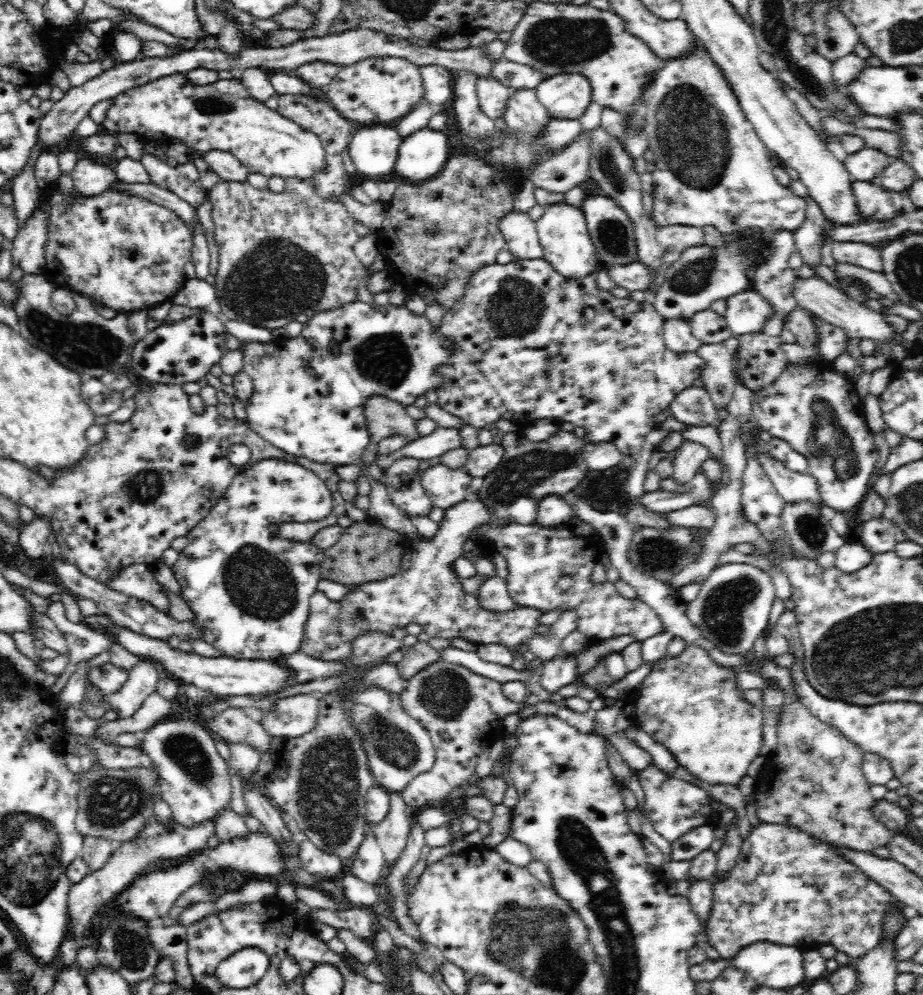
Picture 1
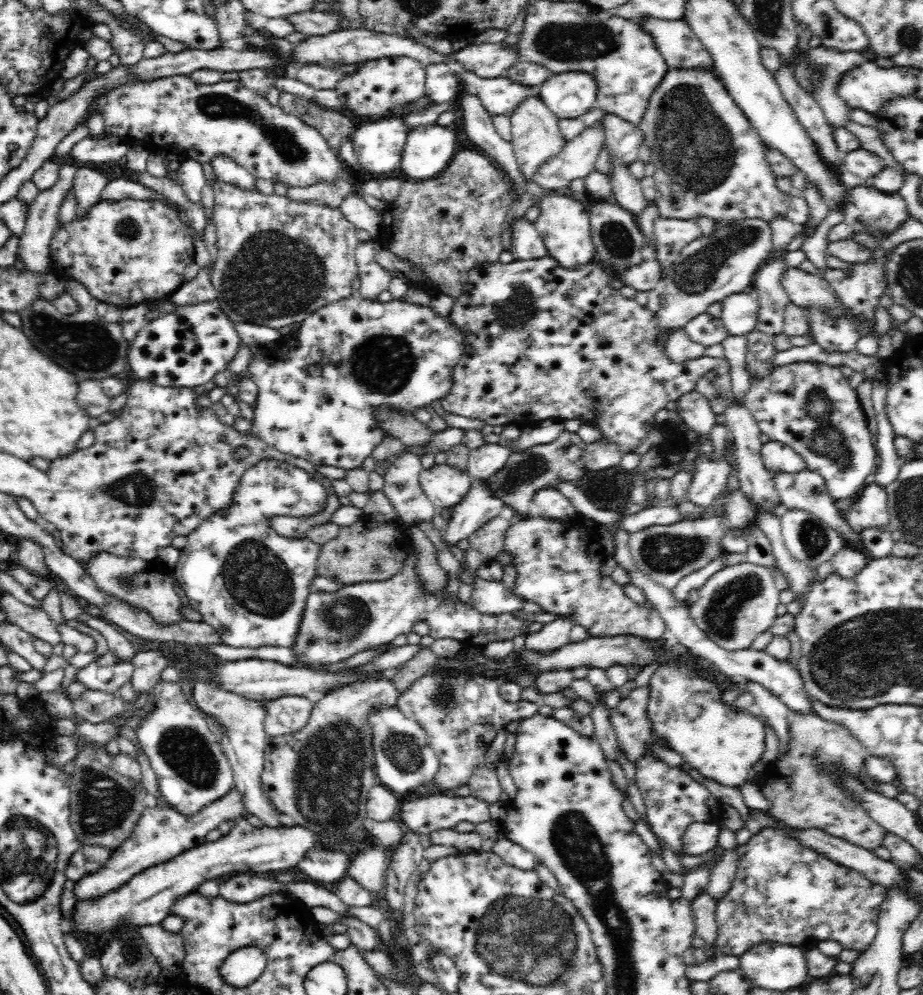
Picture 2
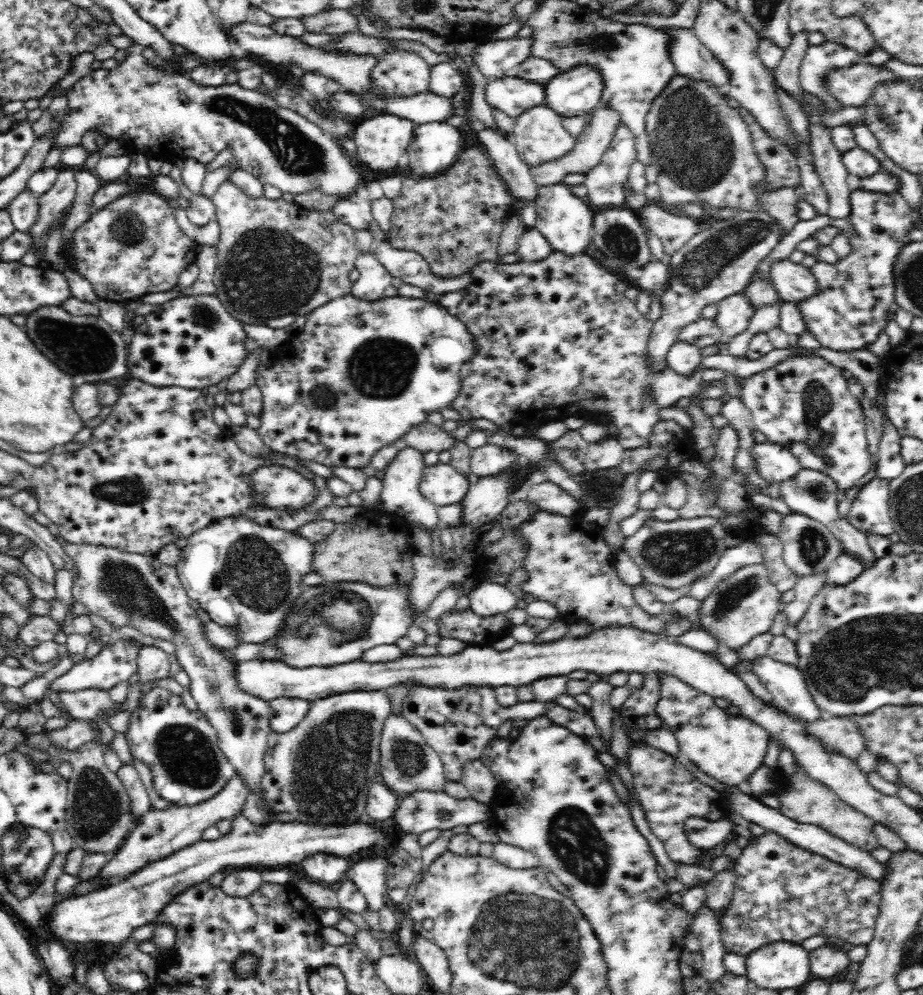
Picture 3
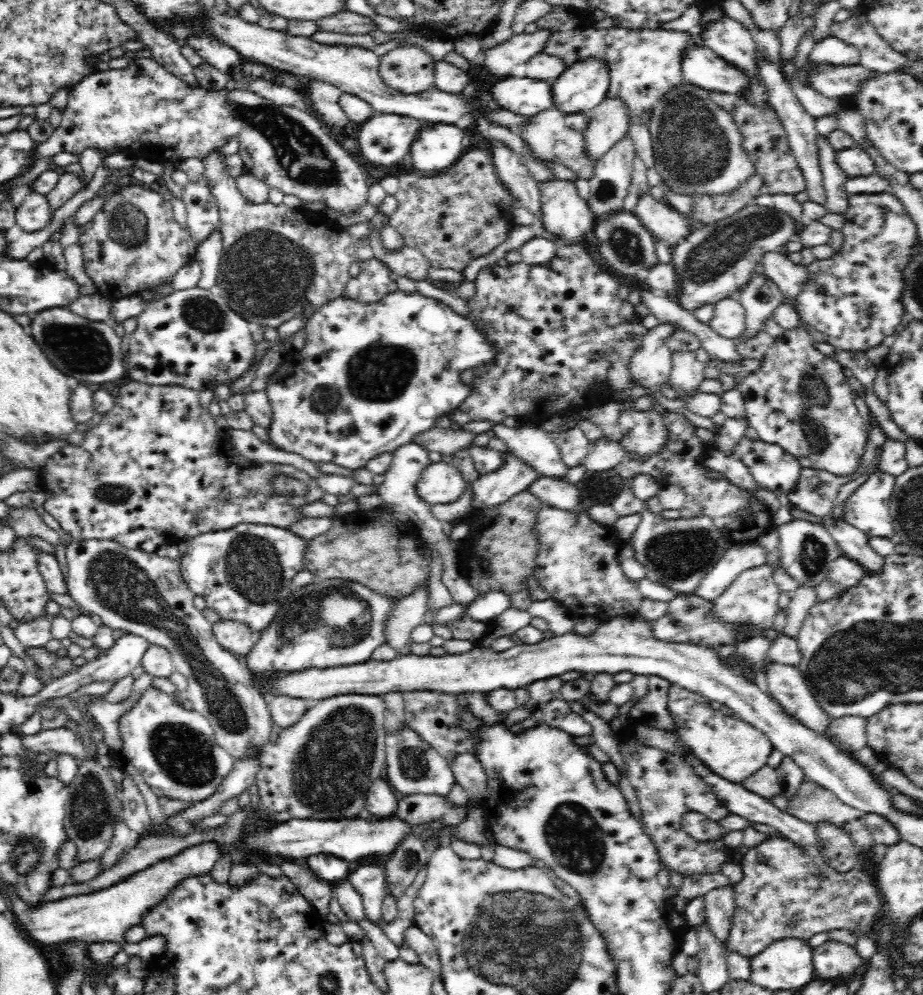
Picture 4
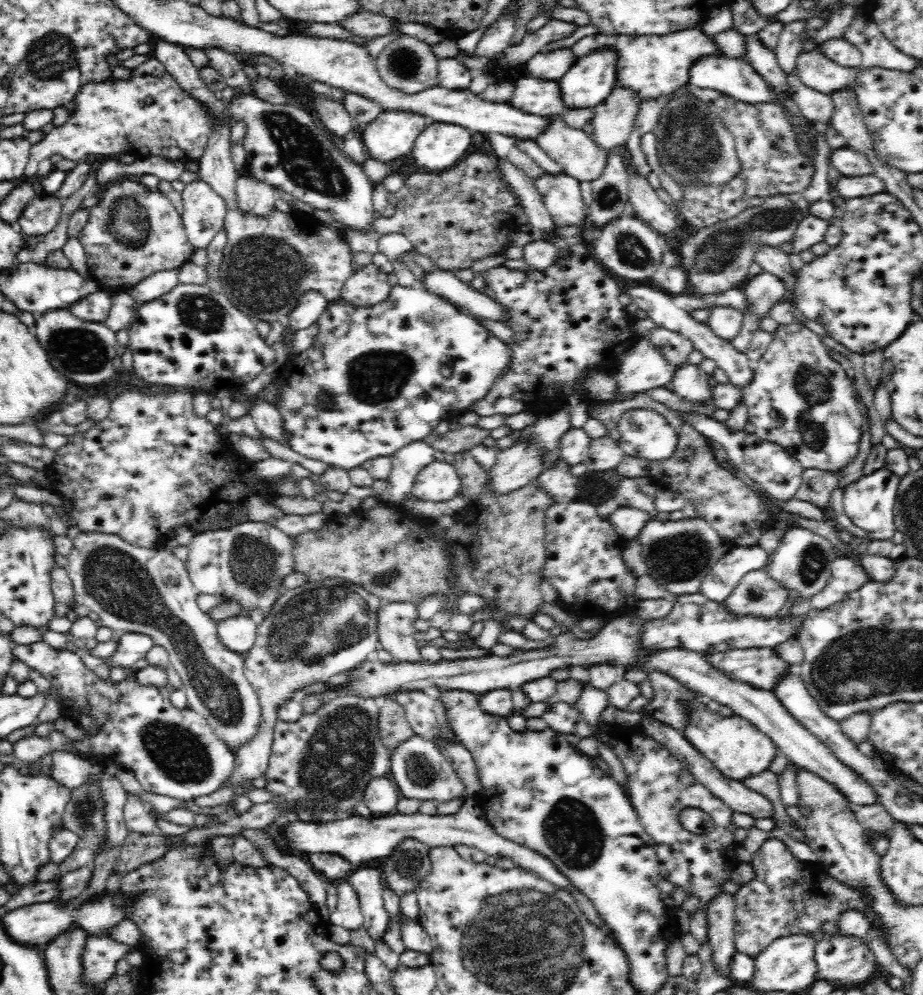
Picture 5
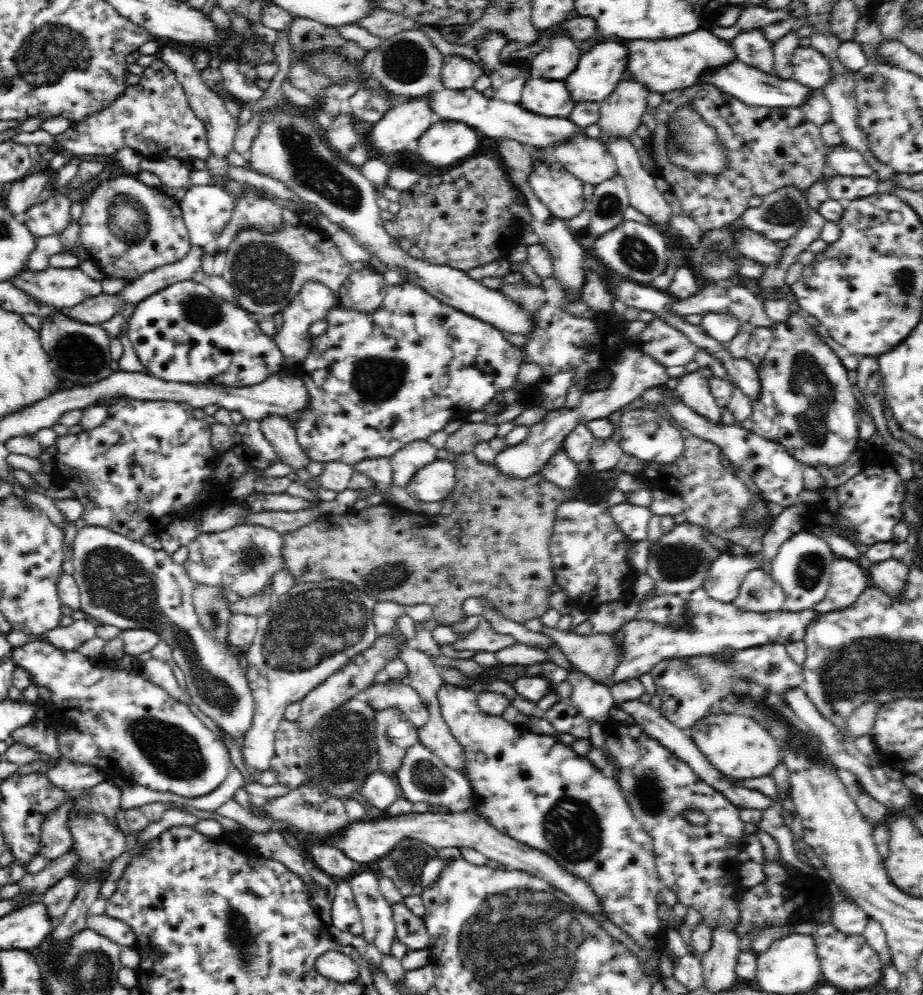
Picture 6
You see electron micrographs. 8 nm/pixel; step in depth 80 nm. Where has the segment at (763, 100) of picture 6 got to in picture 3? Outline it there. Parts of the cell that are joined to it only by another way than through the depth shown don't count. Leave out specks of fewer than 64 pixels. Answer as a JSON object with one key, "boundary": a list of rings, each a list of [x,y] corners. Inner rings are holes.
{"boundary":[[[686,28],[658,29],[670,37],[668,56],[674,63],[677,74],[696,80],[705,80],[720,89],[728,84],[728,73],[691,30]]]}

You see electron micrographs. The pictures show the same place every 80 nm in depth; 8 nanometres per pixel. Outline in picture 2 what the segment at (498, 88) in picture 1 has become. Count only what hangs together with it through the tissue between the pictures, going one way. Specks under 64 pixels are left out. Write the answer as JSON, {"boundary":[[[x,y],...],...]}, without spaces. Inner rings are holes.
{"boundary":[[[470,71],[465,72],[462,85],[476,90],[475,95],[492,117],[509,116],[526,96],[537,95],[537,89],[509,81],[506,77],[480,78]]]}

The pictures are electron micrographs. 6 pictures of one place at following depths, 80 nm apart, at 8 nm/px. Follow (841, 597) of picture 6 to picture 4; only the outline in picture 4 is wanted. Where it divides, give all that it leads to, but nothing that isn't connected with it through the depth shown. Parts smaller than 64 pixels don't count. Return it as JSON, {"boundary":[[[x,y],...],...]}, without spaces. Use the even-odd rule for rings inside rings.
{"boundary":[[[841,555],[831,563],[828,574],[817,585],[817,600],[830,600],[842,590],[856,586],[867,572],[856,560]]]}

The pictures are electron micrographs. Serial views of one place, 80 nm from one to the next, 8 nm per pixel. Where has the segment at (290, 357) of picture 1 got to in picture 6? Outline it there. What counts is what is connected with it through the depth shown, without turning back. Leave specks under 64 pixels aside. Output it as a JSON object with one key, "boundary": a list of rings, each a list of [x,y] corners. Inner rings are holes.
{"boundary":[[[402,282],[390,285],[380,308],[374,312],[360,312],[353,308],[346,308],[339,303],[323,318],[326,321],[326,330],[312,338],[310,350],[306,354],[304,362],[300,363],[304,378],[300,378],[306,386],[309,395],[309,406],[299,410],[299,416],[292,419],[293,430],[300,449],[311,460],[318,462],[342,462],[354,466],[364,459],[393,455],[396,451],[405,448],[415,441],[426,440],[431,434],[443,430],[449,420],[464,419],[473,411],[482,411],[501,391],[510,389],[517,384],[518,371],[522,363],[522,351],[520,347],[506,341],[500,329],[493,324],[478,320],[478,317],[470,316],[465,312],[452,308],[439,298],[432,296],[420,285]]]}

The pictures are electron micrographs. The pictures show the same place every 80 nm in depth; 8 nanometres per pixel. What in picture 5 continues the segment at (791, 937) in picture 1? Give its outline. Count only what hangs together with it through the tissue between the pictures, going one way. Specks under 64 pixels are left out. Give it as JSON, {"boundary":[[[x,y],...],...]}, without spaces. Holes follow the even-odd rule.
{"boundary":[[[766,840],[762,847],[748,861],[748,864],[754,869],[754,879],[740,886],[735,896],[735,904],[737,911],[735,914],[734,928],[734,947],[736,952],[744,953],[748,956],[755,957],[762,949],[765,949],[773,940],[792,935],[812,936],[821,930],[821,927],[829,922],[838,924],[840,916],[844,912],[860,912],[870,918],[868,912],[870,902],[862,889],[858,887],[850,887],[838,881],[826,872],[820,864],[812,864],[803,862],[793,855],[788,846],[784,845],[780,840]]]}

